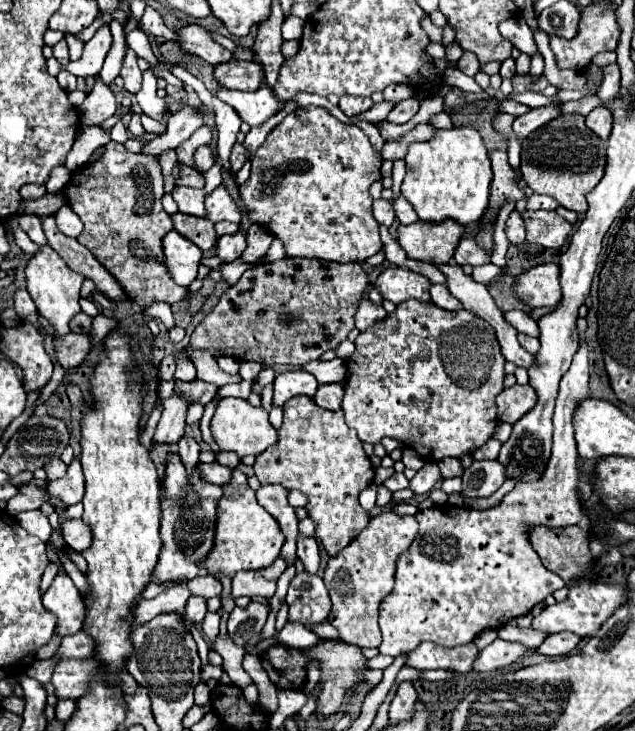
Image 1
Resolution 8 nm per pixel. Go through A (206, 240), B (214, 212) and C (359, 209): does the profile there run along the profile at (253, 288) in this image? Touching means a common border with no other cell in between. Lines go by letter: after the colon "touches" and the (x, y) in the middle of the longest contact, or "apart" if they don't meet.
A: apart
B: apart
C: touches (325, 259)

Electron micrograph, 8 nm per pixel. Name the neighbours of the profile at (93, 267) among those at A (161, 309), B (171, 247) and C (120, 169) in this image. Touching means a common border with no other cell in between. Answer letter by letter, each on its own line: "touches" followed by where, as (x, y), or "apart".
A: apart
B: apart
C: touches (104, 267)

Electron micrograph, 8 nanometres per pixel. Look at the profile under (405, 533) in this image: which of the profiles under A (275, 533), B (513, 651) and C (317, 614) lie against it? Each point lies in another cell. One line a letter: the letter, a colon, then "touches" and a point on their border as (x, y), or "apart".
A: apart
B: apart
C: touches (328, 596)

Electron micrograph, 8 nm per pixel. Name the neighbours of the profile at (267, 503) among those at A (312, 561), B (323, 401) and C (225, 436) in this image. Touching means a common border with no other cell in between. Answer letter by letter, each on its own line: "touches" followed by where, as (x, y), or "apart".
A: touches (296, 545)
B: apart
C: apart

